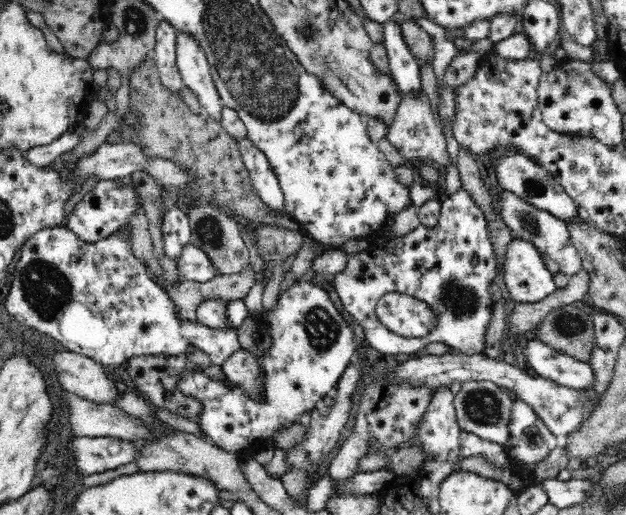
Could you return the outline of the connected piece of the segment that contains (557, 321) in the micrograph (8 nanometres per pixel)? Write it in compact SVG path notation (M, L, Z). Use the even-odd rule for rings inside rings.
M580 304L563 305L552 309L537 326L537 337L556 351L567 353L580 361L590 362L597 344L593 316L582 310Z

